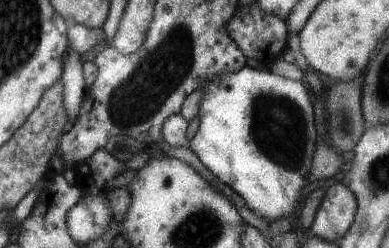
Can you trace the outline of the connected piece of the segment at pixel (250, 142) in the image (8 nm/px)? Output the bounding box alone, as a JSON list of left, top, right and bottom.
[189,66,317,227]

